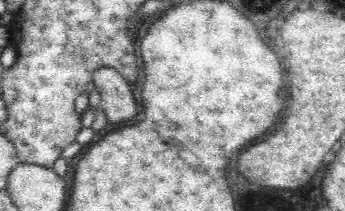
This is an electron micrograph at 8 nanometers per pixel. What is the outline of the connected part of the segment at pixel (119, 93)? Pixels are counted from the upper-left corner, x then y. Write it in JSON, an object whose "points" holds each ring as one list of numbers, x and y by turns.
{"points":[[110,66,97,68,93,73,95,89,101,95,100,107,110,123,120,123,136,115,136,102,131,85]]}

